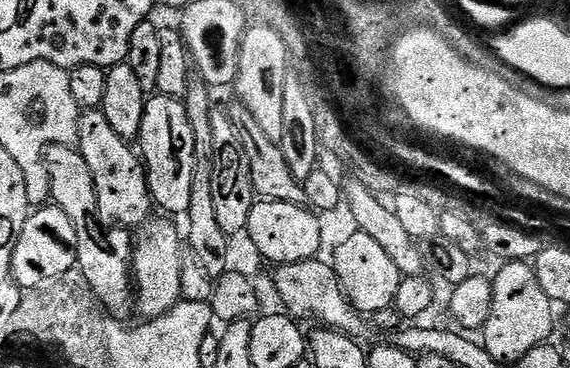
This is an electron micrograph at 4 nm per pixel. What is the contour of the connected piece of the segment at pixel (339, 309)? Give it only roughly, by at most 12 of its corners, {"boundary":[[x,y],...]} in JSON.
{"boundary":[[330,262],[281,263],[275,291],[296,320],[359,337],[365,319]]}

